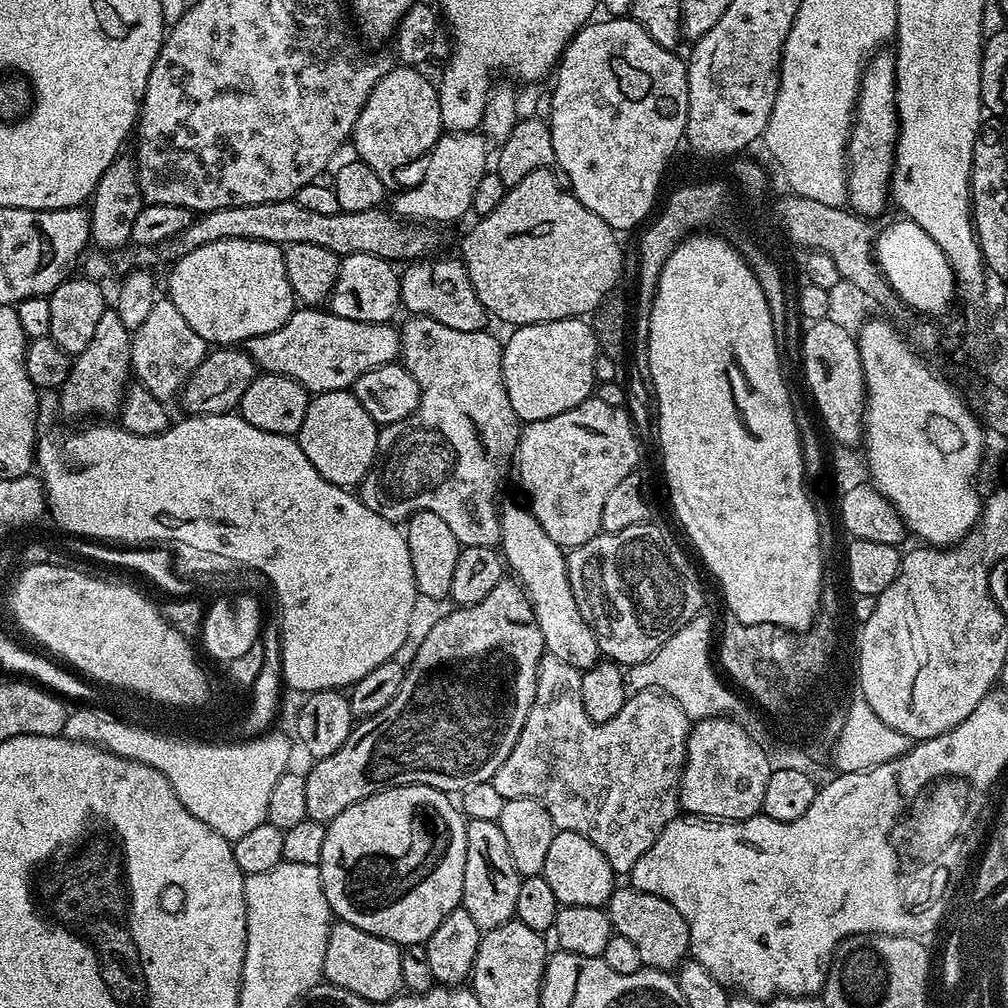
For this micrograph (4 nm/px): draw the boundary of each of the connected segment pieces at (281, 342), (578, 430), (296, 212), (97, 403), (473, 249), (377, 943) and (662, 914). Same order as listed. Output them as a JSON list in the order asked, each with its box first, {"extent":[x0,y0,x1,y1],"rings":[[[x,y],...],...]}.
[{"extent":[246,306,401,394],"rings":[[[300,306],[293,311],[287,322],[278,326],[278,330],[265,336],[250,338],[246,342],[246,350],[261,373],[290,378],[312,394],[343,392],[351,389],[352,384],[362,374],[366,374],[366,370],[374,370],[383,364],[393,363],[401,355],[400,333],[392,327],[391,323],[367,324],[354,322],[350,318],[338,318],[331,310],[325,310],[320,306]]]},{"extent":[514,398,640,550],"rings":[[[589,398],[577,408],[566,410],[554,418],[527,421],[520,429],[520,439],[516,441],[514,453],[516,476],[520,479],[521,490],[528,495],[527,508],[559,548],[571,550],[599,536],[602,531],[602,506],[606,506],[606,498],[614,486],[622,482],[622,478],[637,471],[640,444],[632,429],[632,420],[626,413],[624,408],[606,406],[606,402]]]},{"extent":[158,198,437,262],"rings":[[[295,198],[278,202],[262,202],[254,206],[226,206],[218,210],[199,213],[182,230],[182,234],[174,234],[174,238],[159,245],[158,252],[167,262],[179,262],[186,254],[198,250],[202,246],[210,246],[210,242],[223,240],[261,240],[267,244],[287,246],[298,242],[310,242],[310,246],[326,246],[326,250],[341,258],[350,254],[374,254],[384,260],[393,262],[415,262],[425,254],[432,254],[436,248],[437,229],[432,226],[421,226],[397,218],[391,211],[383,207],[374,210],[362,210],[362,214],[339,212],[338,214],[318,214],[298,206]]]},{"extent":[58,310,132,418],"rings":[[[106,310],[94,329],[94,338],[72,360],[72,369],[66,382],[58,390],[60,408],[68,416],[92,416],[88,418],[112,418],[119,413],[132,371],[132,337],[130,330],[122,326],[115,310]]]},{"extent":[459,168,624,326],"rings":[[[539,168],[534,170],[534,174],[526,174],[526,178],[522,178],[522,182],[518,182],[514,187],[505,191],[502,202],[498,202],[498,206],[494,206],[494,210],[489,216],[479,217],[475,221],[477,224],[465,234],[464,245],[460,248],[459,255],[470,274],[470,282],[474,286],[474,294],[478,294],[478,302],[482,302],[489,317],[496,319],[497,316],[498,319],[505,320],[508,326],[541,324],[551,320],[571,320],[595,313],[597,306],[604,301],[604,297],[615,289],[612,287],[619,282],[620,271],[624,268],[624,252],[620,249],[621,237],[606,222],[602,222],[602,218],[598,218],[598,214],[586,210],[586,206],[582,206],[582,202],[578,202],[578,198],[573,196],[567,187],[562,186],[558,176],[558,181],[556,181],[555,175],[557,176],[557,173],[552,168]]]},{"extent":[323,923,404,1002],"rings":[[[333,923],[326,946],[323,979],[370,1002],[392,1000],[401,995],[404,988],[400,949],[401,945],[391,944],[389,940],[383,940],[374,934],[366,934],[366,930],[358,930],[358,926]]]},{"extent":[606,886,692,973],"rings":[[[631,886],[617,887],[608,899],[606,911],[615,935],[627,938],[638,950],[645,968],[656,968],[659,972],[671,973],[689,959],[692,943],[688,920],[666,898],[643,892]]]}]

